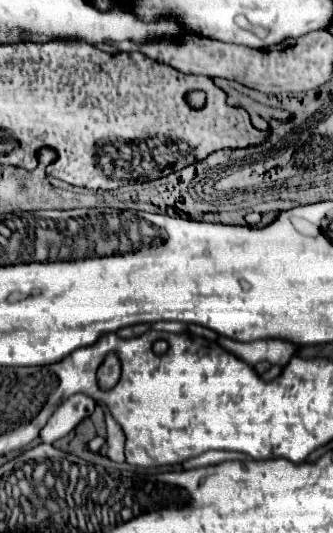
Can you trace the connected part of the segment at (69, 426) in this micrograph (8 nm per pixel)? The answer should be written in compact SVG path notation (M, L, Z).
M82 393L70 397L70 401L64 401L48 419L44 429L40 431L40 439L44 443L54 443L56 439L68 435L82 419L90 417L96 403L92 397L86 397Z

